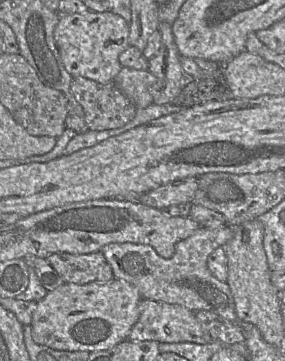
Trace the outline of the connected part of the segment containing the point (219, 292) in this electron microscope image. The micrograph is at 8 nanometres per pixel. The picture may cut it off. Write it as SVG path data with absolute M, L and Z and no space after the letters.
M229 224L216 229L199 227L188 238L175 245L175 253L170 258L163 258L157 254L153 247L147 244L136 243L110 243L100 250L113 270L113 278L127 281L133 285L143 299L162 301L169 304L183 306L193 312L199 310L212 311L226 320L240 326L236 315L234 299L230 287L226 282L218 280L207 267L209 255L218 247L224 246L234 234L234 229Z

